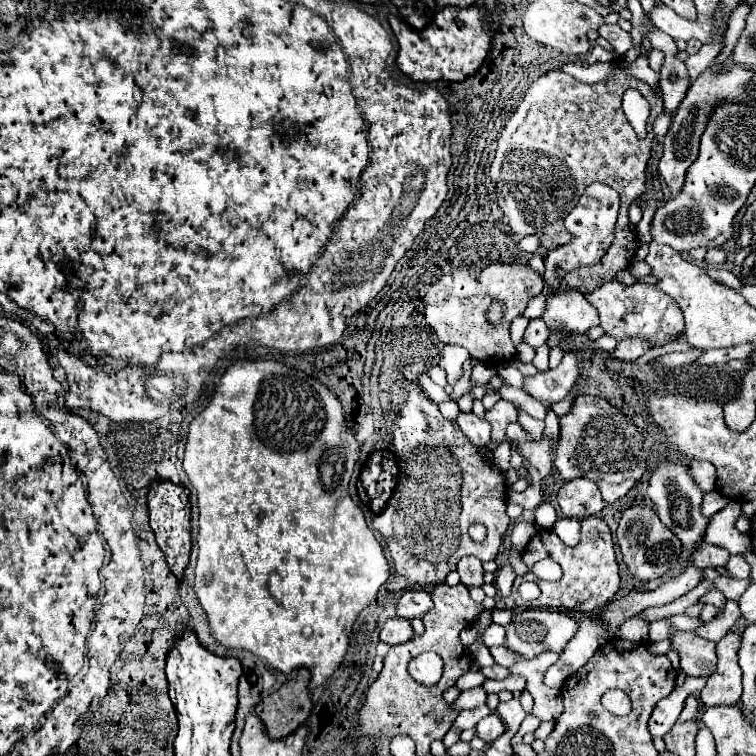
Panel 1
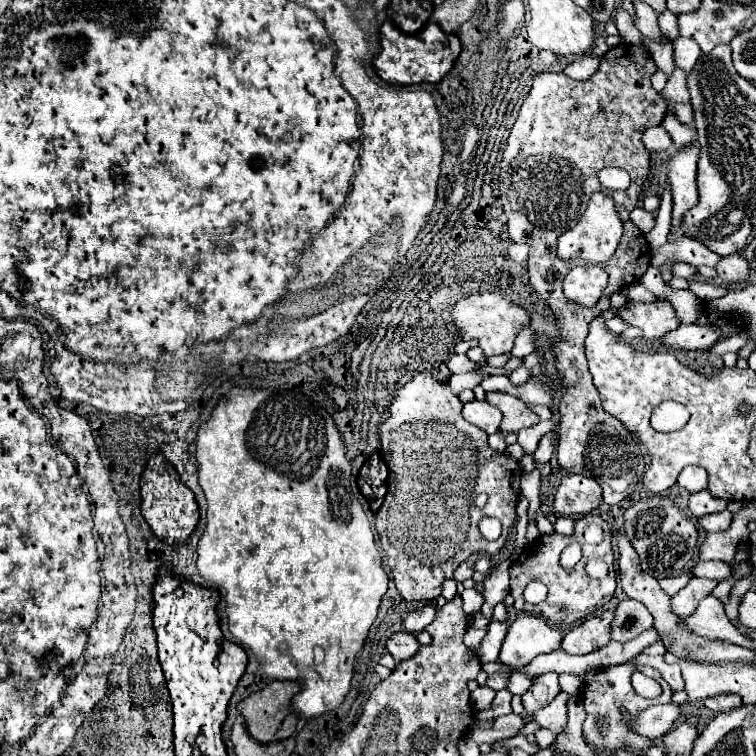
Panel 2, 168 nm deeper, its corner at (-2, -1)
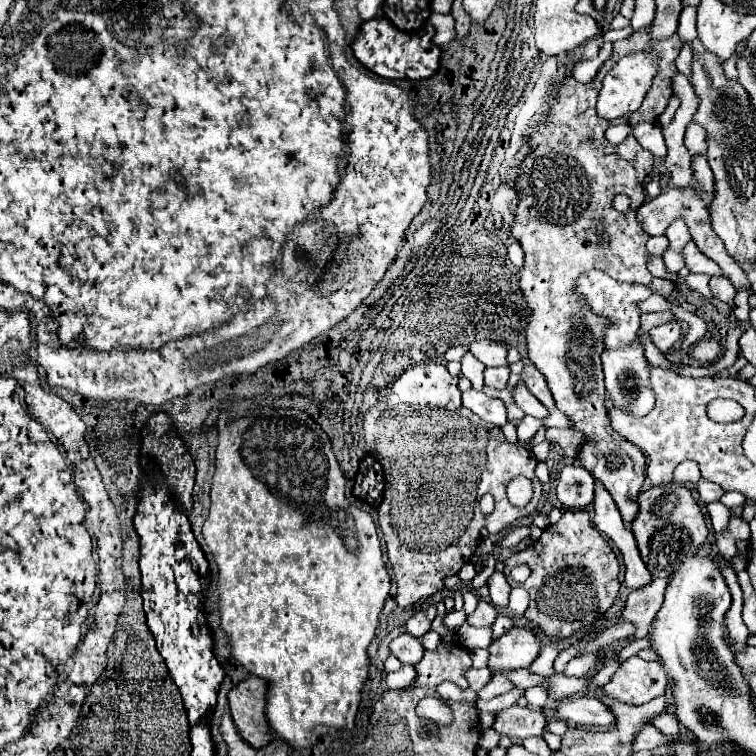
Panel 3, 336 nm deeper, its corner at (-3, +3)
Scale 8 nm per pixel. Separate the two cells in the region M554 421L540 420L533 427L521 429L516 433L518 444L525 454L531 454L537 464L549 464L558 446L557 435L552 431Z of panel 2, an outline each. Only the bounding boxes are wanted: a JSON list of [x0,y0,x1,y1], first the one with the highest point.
[[516,420,556,454],[533,432,558,464]]

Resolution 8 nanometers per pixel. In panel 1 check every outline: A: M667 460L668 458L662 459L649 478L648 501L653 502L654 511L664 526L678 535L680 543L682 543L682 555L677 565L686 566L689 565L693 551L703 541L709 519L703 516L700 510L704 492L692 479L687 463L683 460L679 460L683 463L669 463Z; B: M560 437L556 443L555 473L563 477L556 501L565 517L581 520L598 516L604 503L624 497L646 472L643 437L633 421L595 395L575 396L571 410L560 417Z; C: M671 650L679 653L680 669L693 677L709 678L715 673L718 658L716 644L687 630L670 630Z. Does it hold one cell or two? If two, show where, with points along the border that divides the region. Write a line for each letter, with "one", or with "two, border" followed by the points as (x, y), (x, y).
A: one
B: two, border (563, 482), (578, 476), (588, 478), (595, 483), (601, 498), (605, 502)
C: one

